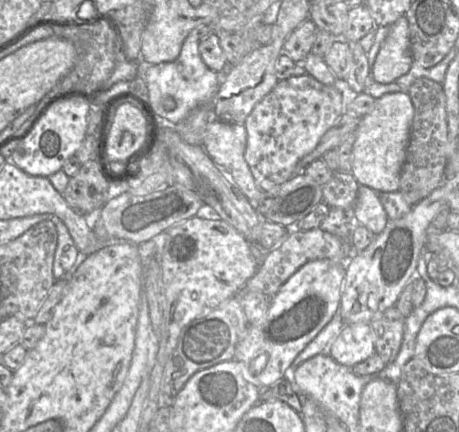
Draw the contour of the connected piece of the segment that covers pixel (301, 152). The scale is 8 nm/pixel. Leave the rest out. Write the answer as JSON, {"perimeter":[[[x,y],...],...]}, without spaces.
{"perimeter":[[[308,74],[279,81],[256,104],[244,123],[247,132],[244,157],[259,189],[268,192],[291,179],[296,173],[301,173],[298,172],[299,161],[317,146],[321,137],[343,114],[342,96],[335,86],[324,85]]]}

